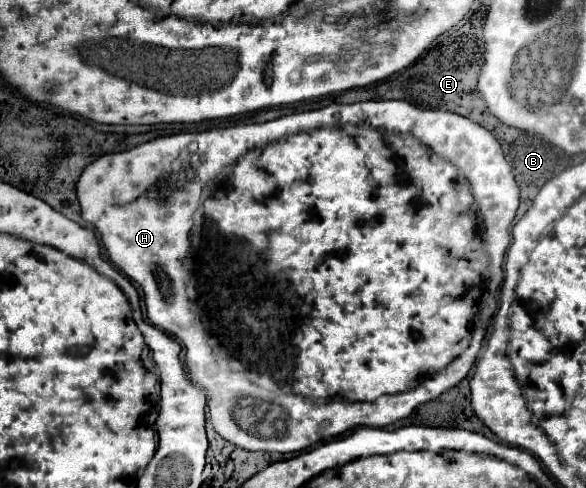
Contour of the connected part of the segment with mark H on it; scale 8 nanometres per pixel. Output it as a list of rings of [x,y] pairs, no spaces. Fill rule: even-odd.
[[[365,101],[365,103],[351,103],[351,105],[333,103],[323,109],[293,113],[293,115],[285,115],[275,121],[257,123],[257,125],[234,125],[227,129],[211,129],[211,131],[203,131],[203,133],[179,133],[179,135],[159,137],[159,139],[141,143],[129,151],[109,153],[109,155],[99,157],[97,161],[93,161],[89,167],[83,169],[83,173],[77,181],[77,197],[81,203],[81,217],[101,237],[107,257],[125,275],[129,275],[135,283],[141,285],[149,321],[185,345],[185,361],[187,361],[189,377],[195,385],[199,385],[203,389],[203,393],[207,397],[207,407],[209,407],[209,417],[211,417],[213,429],[223,439],[231,441],[237,447],[243,447],[249,451],[277,451],[277,453],[303,451],[319,441],[327,441],[331,437],[343,435],[355,427],[385,427],[389,423],[405,419],[417,405],[437,399],[443,391],[457,385],[469,373],[469,369],[475,365],[475,361],[478,359],[488,322],[497,310],[497,295],[504,280],[503,257],[505,257],[505,251],[511,241],[509,225],[515,219],[515,213],[519,207],[519,187],[511,175],[511,165],[505,161],[499,141],[485,127],[481,127],[481,125],[473,123],[471,119],[465,119],[457,113],[419,109],[407,101]],[[121,155],[161,155],[163,159],[159,161],[157,169],[161,169],[169,177],[169,199],[157,199],[159,189],[155,185],[151,185],[147,195],[141,195],[135,201],[125,203],[125,205],[111,205],[107,201],[101,201],[101,197],[97,197],[97,201],[95,201],[93,187],[101,187],[101,169],[121,169],[121,167],[129,165],[129,159],[123,159]],[[233,163],[237,163],[237,165],[233,167],[231,176],[223,176],[223,170]],[[477,289],[479,289],[479,307],[481,307],[481,289],[484,289],[482,293],[484,306],[479,311],[478,327],[472,331],[471,345],[467,347],[469,331],[471,331],[471,325],[477,315]],[[237,381],[241,381],[243,393],[255,391],[257,395],[277,395],[277,397],[289,395],[287,397],[287,417],[269,419],[267,437],[251,435],[249,431],[241,429],[237,425],[237,421],[233,419],[233,407],[237,405]],[[303,397],[325,399],[327,403],[311,403]]]

